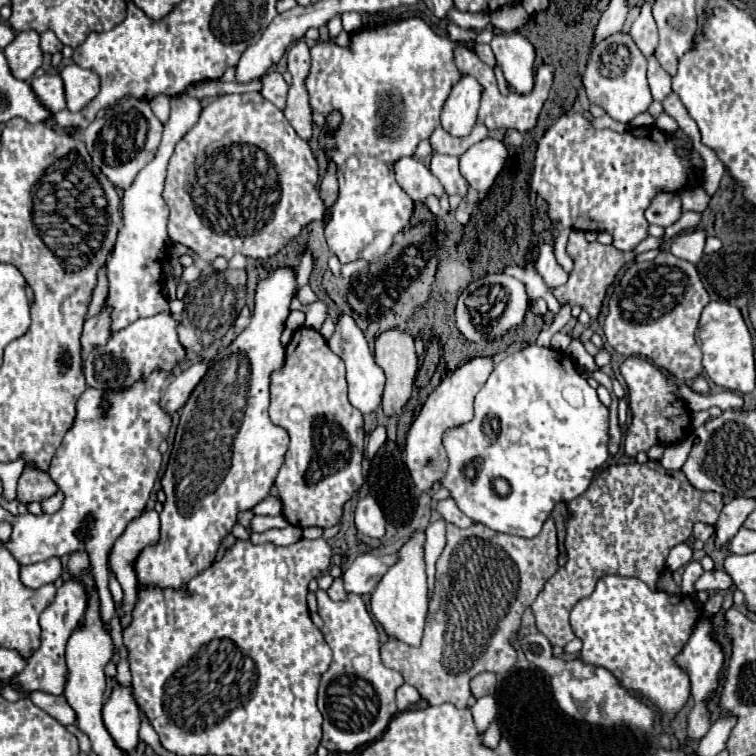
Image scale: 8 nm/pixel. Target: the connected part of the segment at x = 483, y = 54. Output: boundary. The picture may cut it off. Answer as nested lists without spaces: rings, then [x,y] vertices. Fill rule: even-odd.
[[[476,44],[476,46],[474,46],[474,52],[476,52],[478,58],[480,58],[482,62],[486,62],[488,66],[494,66],[494,64],[496,64],[494,52],[492,52],[492,48],[490,48],[488,44]]]

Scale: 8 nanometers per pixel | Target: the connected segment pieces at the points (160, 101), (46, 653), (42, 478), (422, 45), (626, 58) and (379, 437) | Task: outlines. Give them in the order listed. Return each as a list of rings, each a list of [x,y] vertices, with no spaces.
[[[158,94],[150,100],[150,106],[152,106],[152,112],[156,114],[156,118],[160,122],[168,120],[168,112],[170,112],[170,98],[166,94]]]
[[[68,580],[64,582],[58,592],[56,592],[56,598],[54,602],[44,610],[44,614],[40,616],[40,626],[42,626],[42,646],[38,648],[36,654],[32,654],[28,658],[28,664],[26,668],[12,676],[10,682],[12,684],[18,684],[20,690],[18,694],[20,696],[28,696],[30,692],[34,690],[40,690],[40,692],[48,692],[48,694],[62,694],[64,692],[64,684],[66,684],[66,660],[64,660],[64,648],[66,648],[66,642],[68,642],[68,636],[72,634],[72,630],[76,628],[76,624],[84,618],[84,612],[86,612],[86,606],[88,606],[88,590],[84,586],[84,582],[80,580]]]
[[[26,466],[20,480],[18,480],[18,500],[22,504],[28,502],[42,502],[44,498],[52,496],[56,492],[56,484],[52,484],[52,478],[46,472],[40,472],[32,466]]]
[[[408,18],[376,28],[364,28],[352,34],[350,46],[350,50],[340,48],[332,42],[318,42],[316,46],[312,46],[312,70],[306,80],[314,122],[320,124],[324,130],[320,146],[326,152],[330,152],[330,148],[326,134],[328,124],[324,124],[324,116],[328,116],[332,108],[340,110],[344,116],[344,124],[340,124],[340,132],[336,132],[336,140],[332,140],[332,144],[336,144],[332,156],[336,156],[340,196],[326,224],[328,246],[342,264],[354,262],[358,258],[368,262],[380,260],[390,250],[394,236],[410,222],[414,202],[392,176],[392,164],[400,156],[412,156],[418,142],[428,140],[430,134],[440,126],[442,106],[452,86],[460,80],[460,72],[452,62],[452,50],[456,42],[438,36],[420,18]]]
[[[616,32],[600,40],[592,48],[584,72],[584,88],[592,104],[598,104],[600,108],[604,108],[608,116],[622,124],[630,124],[638,114],[646,112],[652,104],[652,94],[646,82],[646,58],[638,50],[634,40],[624,32]]]
[[[378,426],[372,434],[369,435],[368,443],[366,446],[366,457],[372,460],[378,450],[386,442],[386,430],[382,426]]]

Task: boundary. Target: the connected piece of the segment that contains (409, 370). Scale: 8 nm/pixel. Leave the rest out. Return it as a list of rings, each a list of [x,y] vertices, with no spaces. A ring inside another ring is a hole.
[[[392,330],[392,332],[384,332],[384,336],[380,336],[376,340],[376,364],[384,370],[386,374],[386,388],[382,394],[382,410],[386,416],[394,416],[400,418],[404,412],[406,402],[412,396],[412,388],[414,388],[414,378],[418,372],[418,358],[416,358],[416,350],[414,350],[414,338],[406,332],[400,330]]]

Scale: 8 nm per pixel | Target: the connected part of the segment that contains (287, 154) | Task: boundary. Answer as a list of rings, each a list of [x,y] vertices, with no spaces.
[[[260,92],[224,94],[202,108],[198,122],[176,144],[170,158],[164,200],[170,208],[168,238],[184,244],[204,262],[212,262],[216,256],[230,260],[234,254],[270,258],[308,222],[324,218],[324,202],[318,194],[318,164],[308,142],[296,134],[284,112]]]

